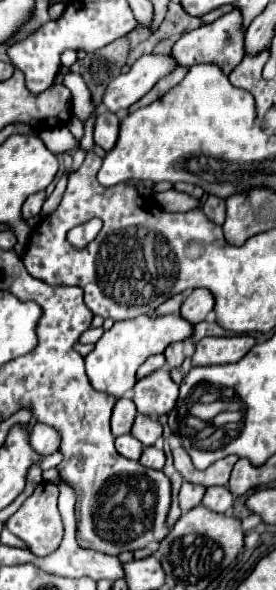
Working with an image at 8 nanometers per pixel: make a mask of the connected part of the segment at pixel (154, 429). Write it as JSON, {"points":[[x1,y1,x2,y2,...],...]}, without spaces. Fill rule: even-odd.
{"points":[[136,415,134,425,132,425,132,435,146,447,154,445,156,439,162,435,162,425,154,419,150,419,148,415]]}

